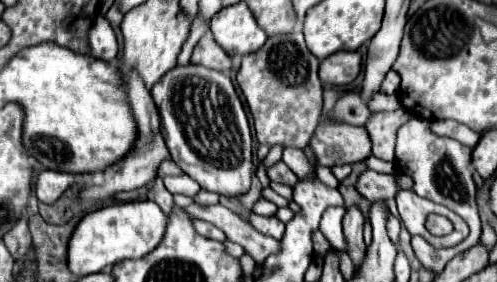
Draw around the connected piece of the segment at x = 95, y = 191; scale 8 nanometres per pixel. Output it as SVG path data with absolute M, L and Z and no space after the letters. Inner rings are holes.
M131 76L129 80L129 98L131 98L131 108L137 120L137 132L139 132L139 140L133 148L131 154L127 154L123 160L119 160L117 164L109 166L105 170L105 184L103 186L89 186L81 192L83 200L97 200L97 198L107 198L113 196L117 192L127 192L133 188L143 188L149 182L155 180L157 176L157 168L163 160L169 160L171 154L165 146L165 140L161 136L161 120L159 120L159 112L157 106L153 102L151 92L147 92L147 88L143 88L143 80L139 80L139 76Z

